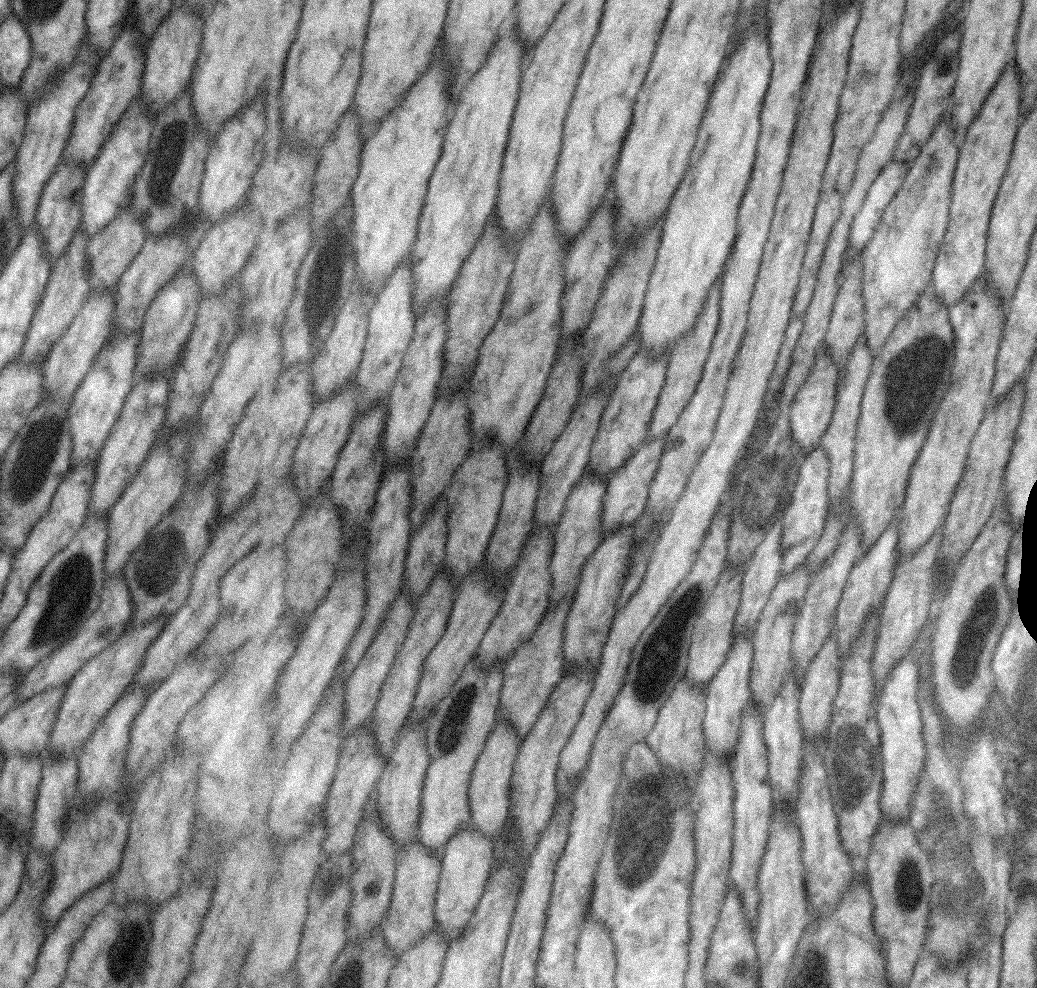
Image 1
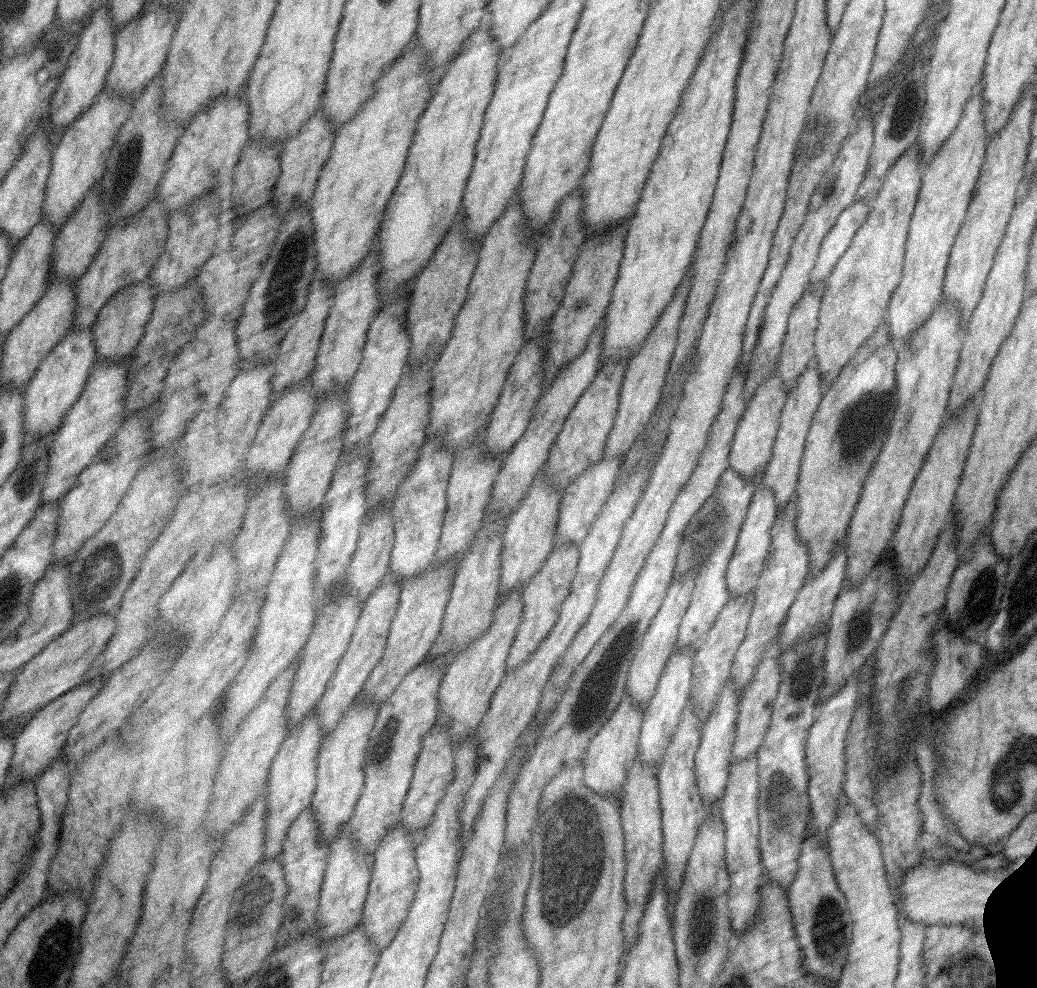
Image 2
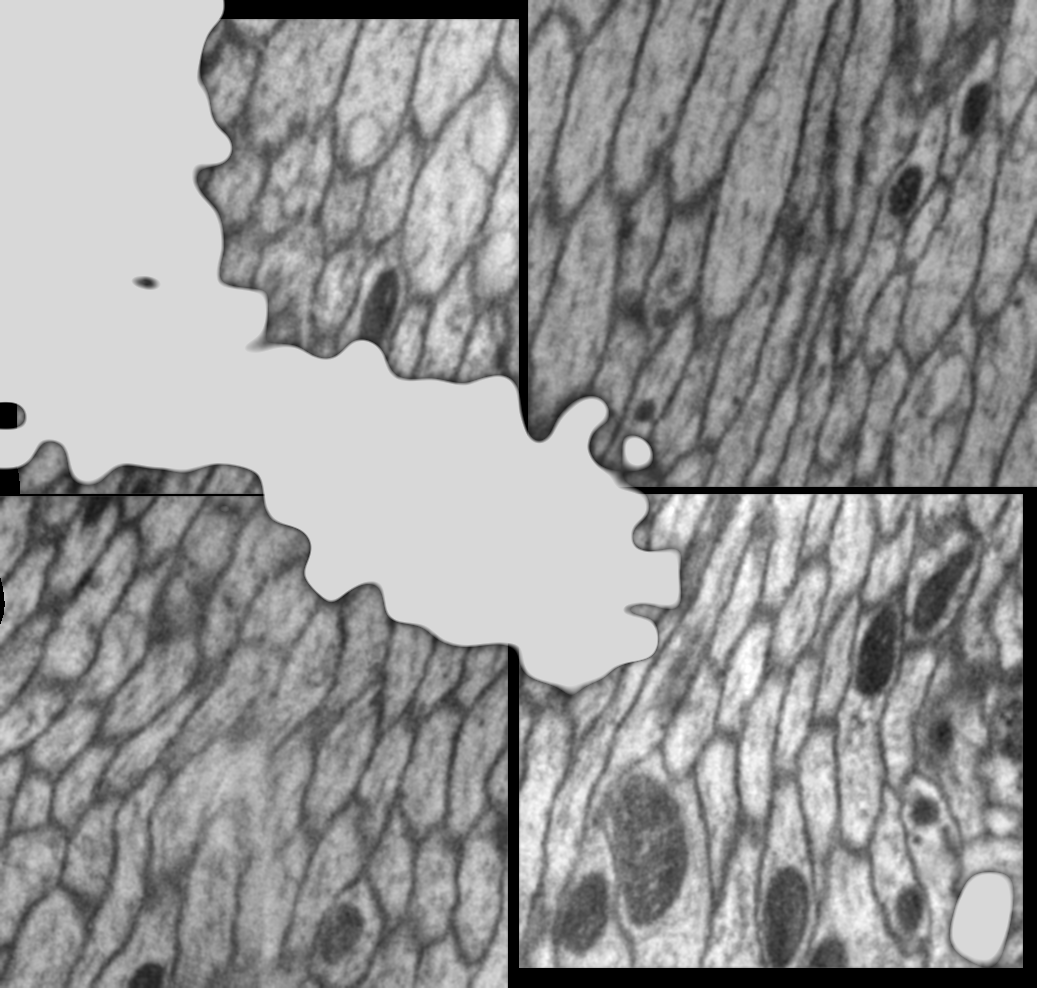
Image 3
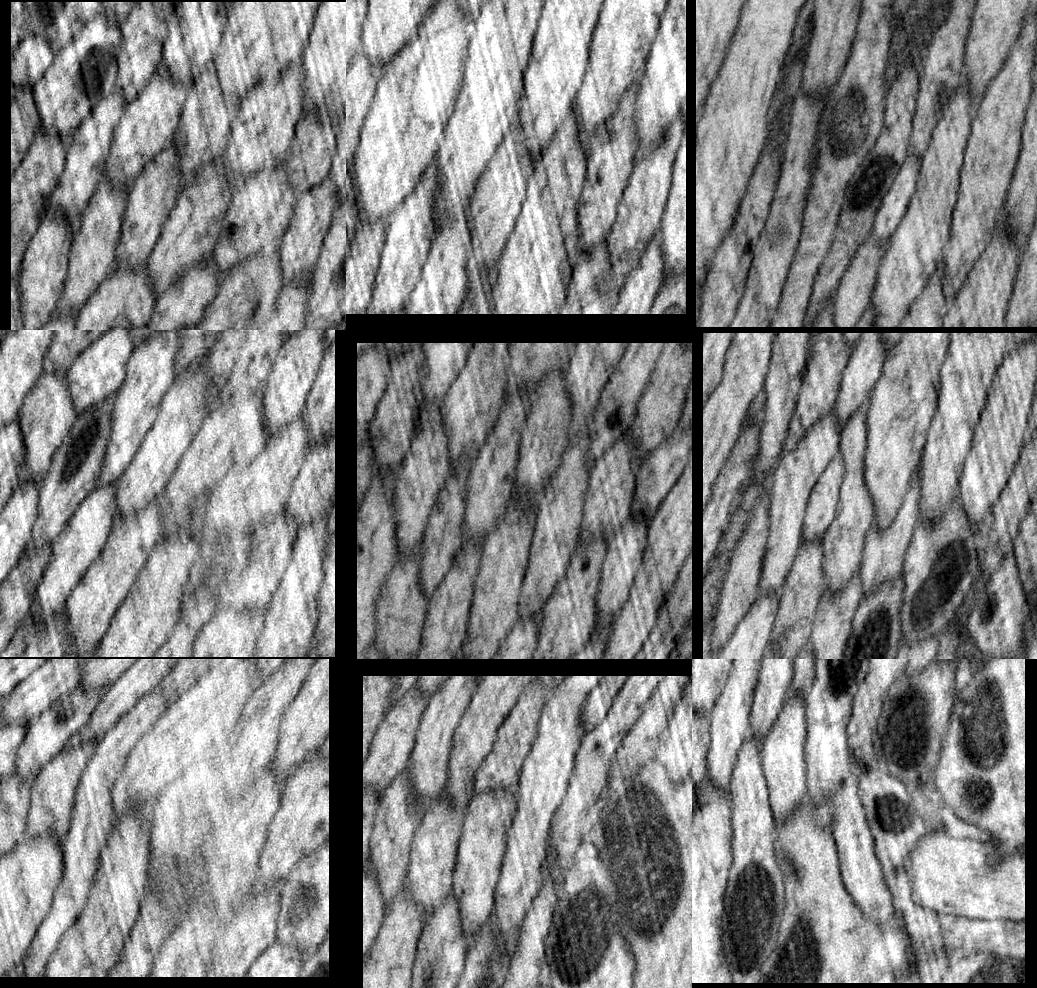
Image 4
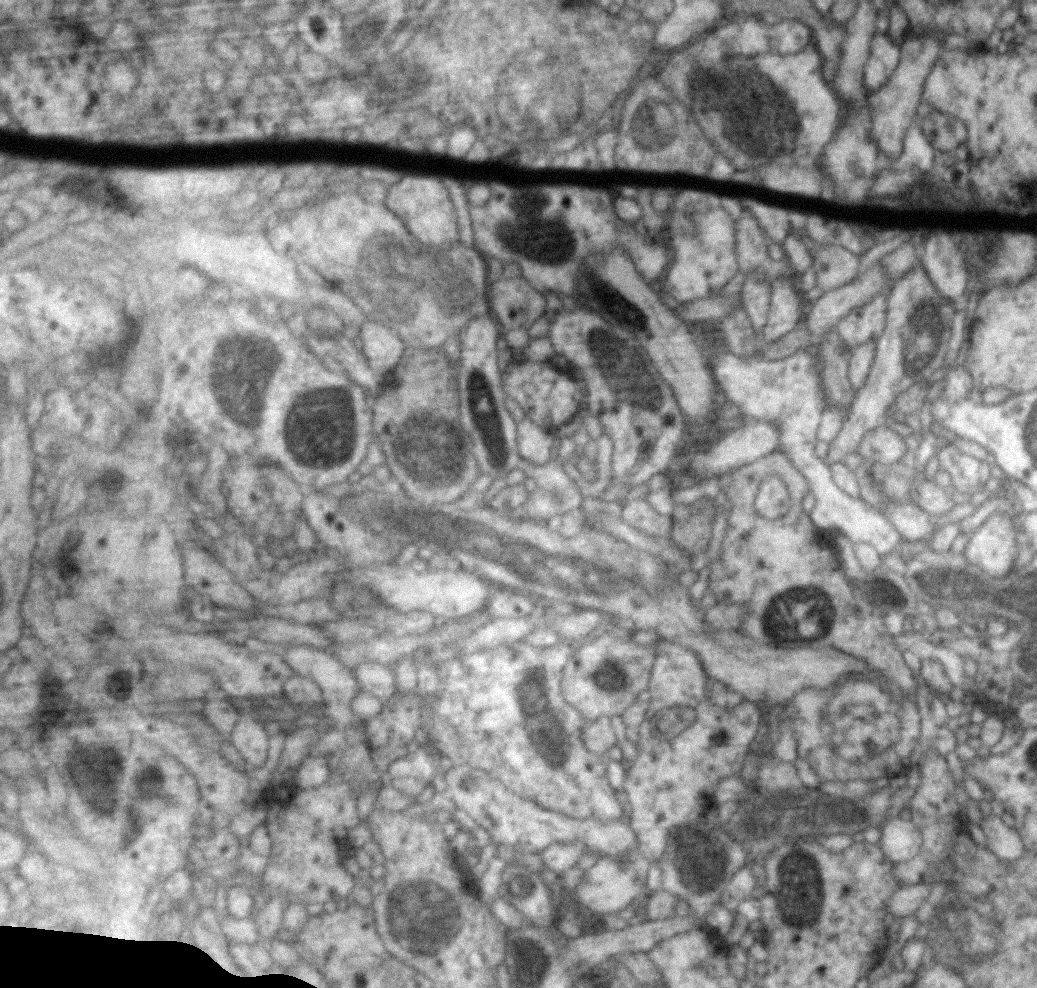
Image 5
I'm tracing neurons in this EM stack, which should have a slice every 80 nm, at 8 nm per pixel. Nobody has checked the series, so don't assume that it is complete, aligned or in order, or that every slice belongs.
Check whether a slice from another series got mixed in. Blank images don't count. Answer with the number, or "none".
5

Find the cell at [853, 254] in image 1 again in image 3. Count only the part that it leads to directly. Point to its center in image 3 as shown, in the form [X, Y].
[925, 222]

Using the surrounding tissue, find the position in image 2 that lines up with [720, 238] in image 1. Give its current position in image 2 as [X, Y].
[672, 280]

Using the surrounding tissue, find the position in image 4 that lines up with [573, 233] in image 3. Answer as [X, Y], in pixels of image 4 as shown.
[525, 211]

